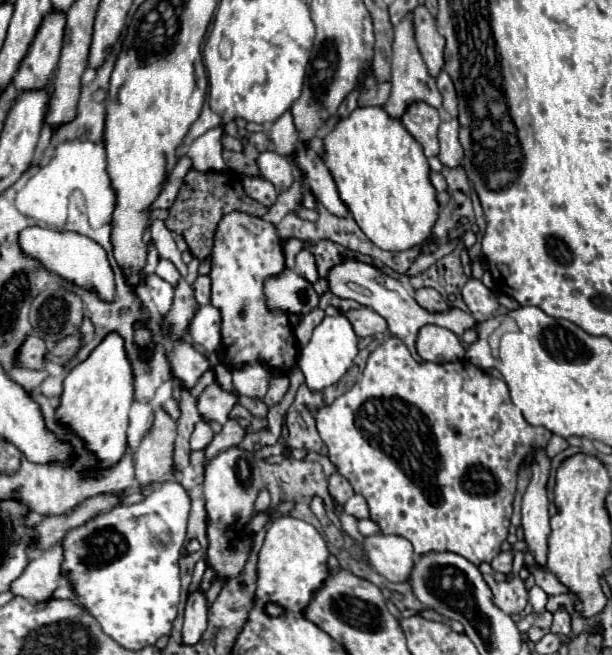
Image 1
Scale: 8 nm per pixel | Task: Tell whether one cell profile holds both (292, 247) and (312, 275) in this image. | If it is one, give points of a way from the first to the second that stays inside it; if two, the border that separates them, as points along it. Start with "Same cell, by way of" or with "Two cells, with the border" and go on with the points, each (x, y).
Two cells, with the border (293, 270), (294, 266), (296, 266), (296, 256), (298, 255), (298, 252), (300, 252), (302, 248), (306, 248)

